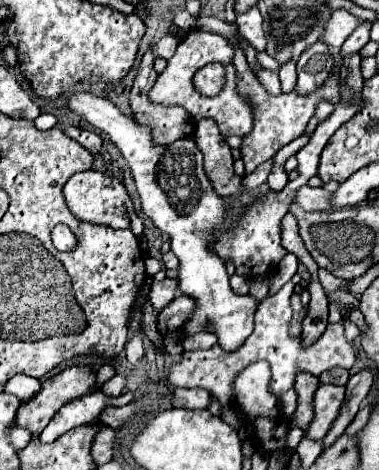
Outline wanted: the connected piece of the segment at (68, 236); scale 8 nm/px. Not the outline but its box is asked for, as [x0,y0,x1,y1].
[52,225,76,251]

